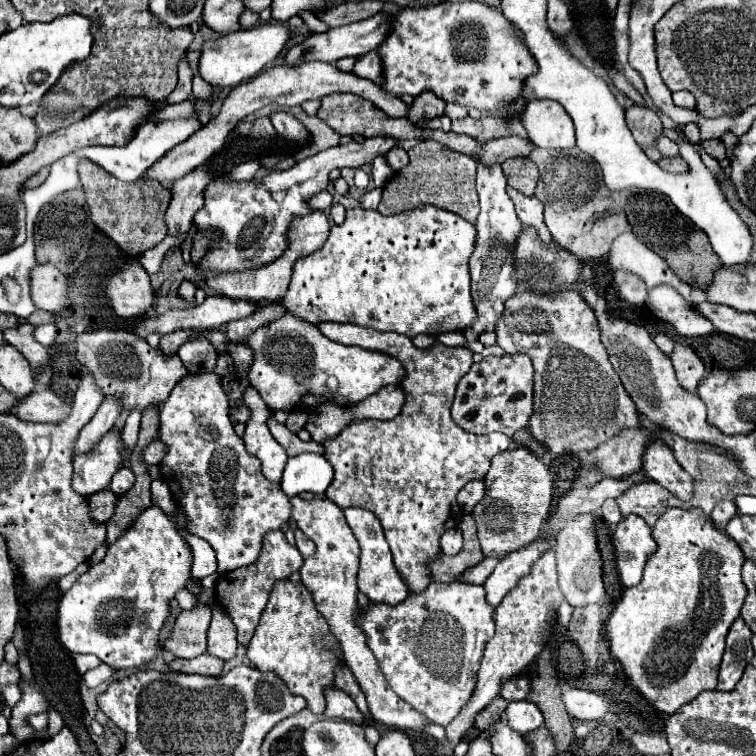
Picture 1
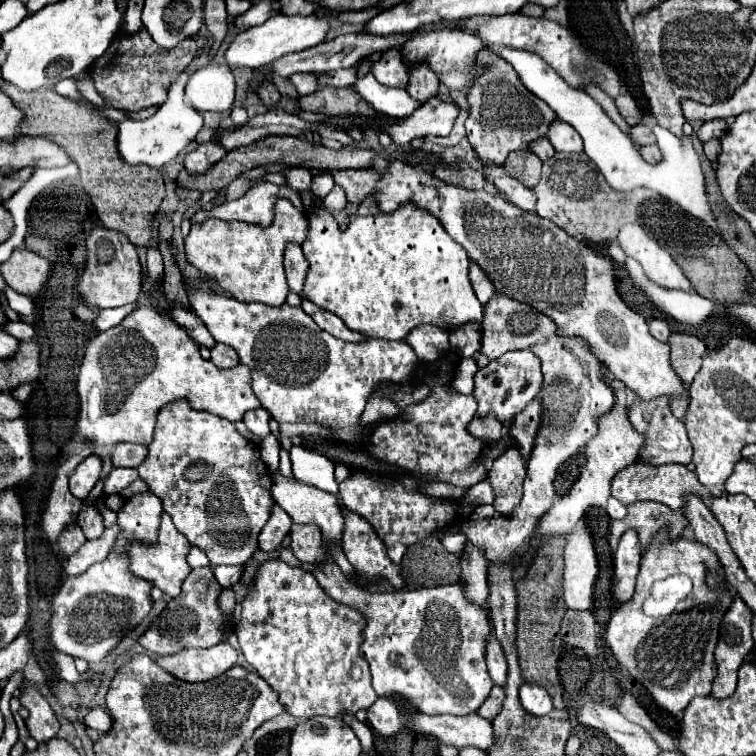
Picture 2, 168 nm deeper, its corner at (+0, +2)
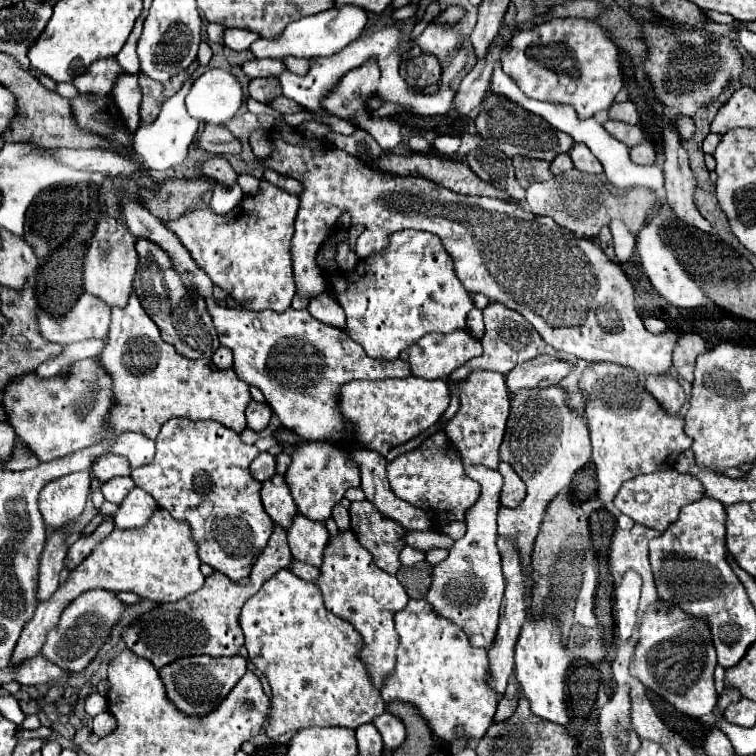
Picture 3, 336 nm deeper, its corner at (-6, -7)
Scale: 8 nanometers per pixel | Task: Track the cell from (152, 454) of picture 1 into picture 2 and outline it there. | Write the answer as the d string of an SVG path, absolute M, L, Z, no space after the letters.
M118 444L112 452L112 466L122 468L138 468L148 454L148 448L142 444Z

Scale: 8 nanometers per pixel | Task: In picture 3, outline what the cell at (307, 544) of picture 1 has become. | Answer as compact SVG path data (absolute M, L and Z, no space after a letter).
M296 515L292 527L288 529L288 545L292 557L302 563L320 567L324 561L324 549L328 545L328 531L322 523L314 523L304 515Z

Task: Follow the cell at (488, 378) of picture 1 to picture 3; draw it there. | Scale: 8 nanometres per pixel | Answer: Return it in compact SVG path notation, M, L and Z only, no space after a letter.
M538 355L522 365L516 365L506 375L508 393L516 395L522 389L544 389L558 385L570 371L574 369L574 363L568 359L554 359L550 355Z

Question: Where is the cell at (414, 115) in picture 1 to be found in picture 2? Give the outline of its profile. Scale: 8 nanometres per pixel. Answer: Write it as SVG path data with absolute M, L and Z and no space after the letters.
M424 64L410 66L406 92L412 98L416 98L420 102L426 102L428 98L438 94L438 84L440 84L440 78L438 78L438 74L430 66L424 66Z

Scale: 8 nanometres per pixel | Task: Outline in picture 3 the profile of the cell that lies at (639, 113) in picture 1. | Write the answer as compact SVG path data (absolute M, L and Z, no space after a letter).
M626 101L626 103L614 103L610 109L608 109L608 117L612 121L622 121L622 123L628 123L628 125L636 125L640 115L636 111L636 105L632 101Z

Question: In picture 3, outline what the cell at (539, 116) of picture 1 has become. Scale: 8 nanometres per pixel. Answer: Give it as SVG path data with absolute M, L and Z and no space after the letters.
M574 143L570 149L570 157L576 169L586 173L602 173L602 165L598 163L598 159L594 159L594 155L584 143Z

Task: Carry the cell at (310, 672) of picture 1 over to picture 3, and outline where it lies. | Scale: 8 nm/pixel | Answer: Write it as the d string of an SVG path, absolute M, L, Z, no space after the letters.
M280 569L272 575L262 589L252 595L240 613L240 627L246 637L246 649L250 661L264 673L272 687L272 715L266 733L270 737L298 731L304 727L348 727L356 729L364 723L372 723L386 711L386 703L380 691L366 675L366 665L360 659L364 647L362 635L354 631L350 623L334 615L324 607L322 593L314 583L302 581L290 569Z

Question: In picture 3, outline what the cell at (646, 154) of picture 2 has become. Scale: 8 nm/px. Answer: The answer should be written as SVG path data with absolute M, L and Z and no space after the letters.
M642 143L638 147L632 147L630 149L630 159L638 165L652 165L654 159L656 159L656 153L654 153L654 147L650 143Z

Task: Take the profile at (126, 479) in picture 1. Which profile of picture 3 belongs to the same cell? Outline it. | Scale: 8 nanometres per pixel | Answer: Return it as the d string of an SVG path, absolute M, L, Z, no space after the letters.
M114 477L114 479L110 479L110 481L104 483L102 493L104 493L106 501L112 501L112 503L120 505L134 487L136 485L134 485L132 477Z

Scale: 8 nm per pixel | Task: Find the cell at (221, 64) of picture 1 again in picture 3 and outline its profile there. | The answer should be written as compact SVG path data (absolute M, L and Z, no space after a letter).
M340 7L330 9L324 13L316 13L310 17L302 17L298 21L292 21L286 25L286 29L272 39L258 39L250 45L250 51L256 59L284 59L284 57L300 57L300 59L312 59L312 57L328 57L338 51L342 51L346 45L350 45L358 35L362 33L366 25L366 13L360 7Z

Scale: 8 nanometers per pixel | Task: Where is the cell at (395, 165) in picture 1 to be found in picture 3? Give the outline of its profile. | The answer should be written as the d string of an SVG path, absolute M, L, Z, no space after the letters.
M442 135L434 141L434 149L444 155L452 155L458 147L460 147L460 139L456 135Z

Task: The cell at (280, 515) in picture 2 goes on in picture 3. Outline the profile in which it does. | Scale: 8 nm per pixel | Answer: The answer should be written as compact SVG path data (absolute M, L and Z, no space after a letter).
M280 475L262 483L262 503L272 521L280 525L284 531L288 531L294 517L298 515L298 509Z

